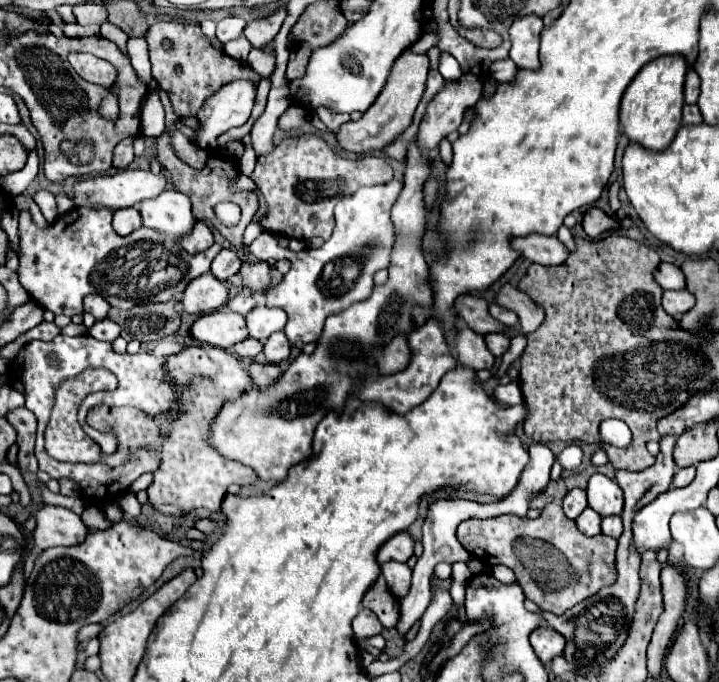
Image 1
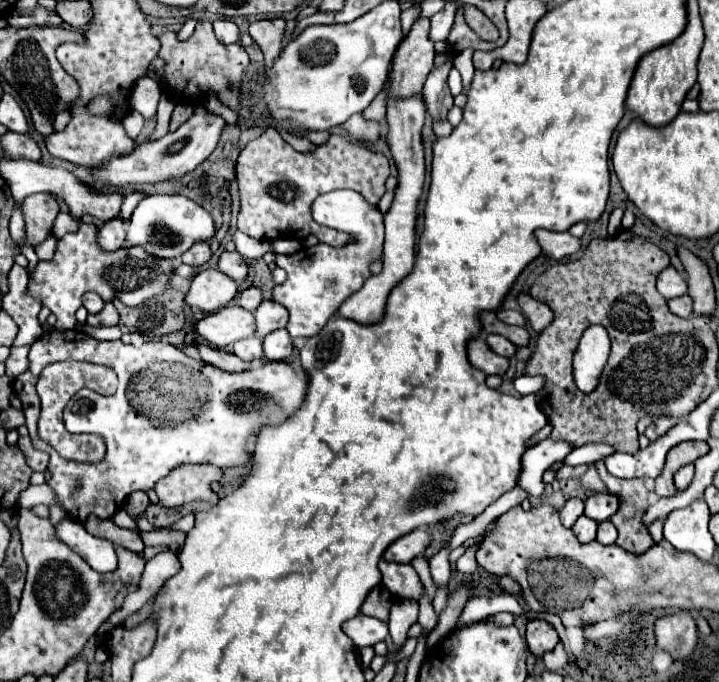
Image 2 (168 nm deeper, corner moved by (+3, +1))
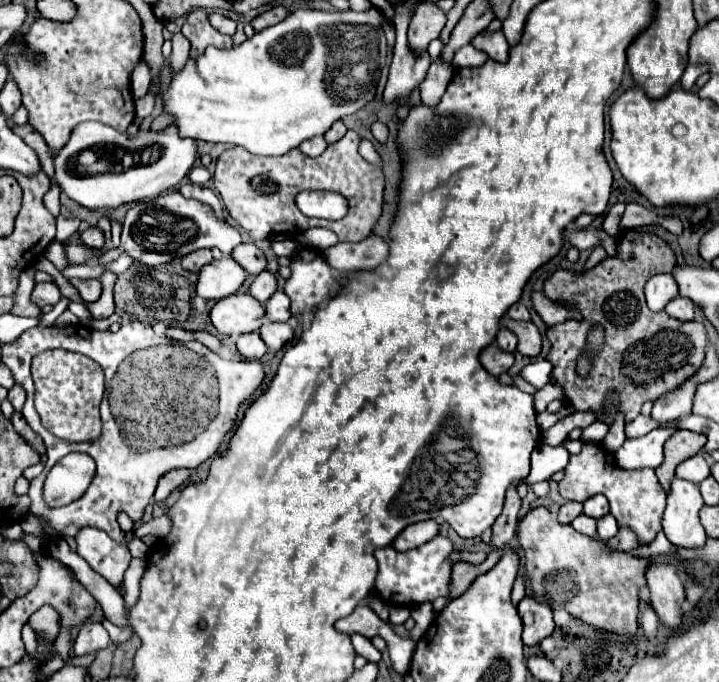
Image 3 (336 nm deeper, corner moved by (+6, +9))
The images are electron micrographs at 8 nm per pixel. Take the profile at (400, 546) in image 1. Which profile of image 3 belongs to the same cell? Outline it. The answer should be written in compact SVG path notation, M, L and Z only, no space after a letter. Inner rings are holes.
M425 520L425 522L415 522L411 526L407 526L395 540L393 540L393 548L395 550L411 550L417 548L425 542L429 542L431 538L435 538L439 532L439 524L435 520Z

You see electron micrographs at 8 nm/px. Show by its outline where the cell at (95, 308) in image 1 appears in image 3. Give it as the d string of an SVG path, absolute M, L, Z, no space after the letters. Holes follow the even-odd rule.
M71 278L69 282L77 290L79 290L79 296L83 298L83 302L95 302L95 300L99 300L99 296L101 296L101 282L99 280L79 280L79 278Z

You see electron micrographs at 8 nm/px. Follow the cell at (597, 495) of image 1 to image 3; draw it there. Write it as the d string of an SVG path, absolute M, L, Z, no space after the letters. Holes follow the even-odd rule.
M603 494L599 496L591 496L591 500L587 500L583 504L583 514L591 516L591 518L603 518L605 514L609 514L609 504L607 498Z

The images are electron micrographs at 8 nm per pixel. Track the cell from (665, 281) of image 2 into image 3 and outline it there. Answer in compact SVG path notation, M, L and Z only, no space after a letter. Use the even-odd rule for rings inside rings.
M657 274L645 284L647 306L653 312L661 312L675 296L677 296L677 288L675 288L675 280L671 280L671 274Z

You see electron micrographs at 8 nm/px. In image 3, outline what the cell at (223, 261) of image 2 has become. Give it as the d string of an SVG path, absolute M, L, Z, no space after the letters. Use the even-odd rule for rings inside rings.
M239 244L231 256L253 276L261 274L267 268L267 258L255 244Z

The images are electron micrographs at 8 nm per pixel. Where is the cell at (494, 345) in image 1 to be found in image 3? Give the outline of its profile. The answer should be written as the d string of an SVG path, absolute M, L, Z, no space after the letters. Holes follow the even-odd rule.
M501 328L501 330L499 330L495 342L497 342L497 346L499 346L501 350L505 350L505 352L515 352L515 348L517 348L517 336L515 336L511 330L507 330L507 328Z

